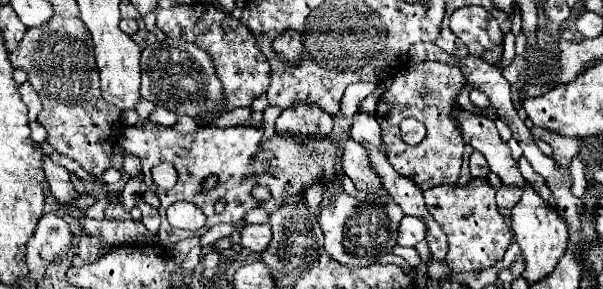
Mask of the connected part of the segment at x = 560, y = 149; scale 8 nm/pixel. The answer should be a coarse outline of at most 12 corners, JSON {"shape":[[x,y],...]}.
{"shape":[[531,127],[536,138],[552,146],[552,160],[564,174],[586,144],[578,138],[562,138],[554,132]]}

